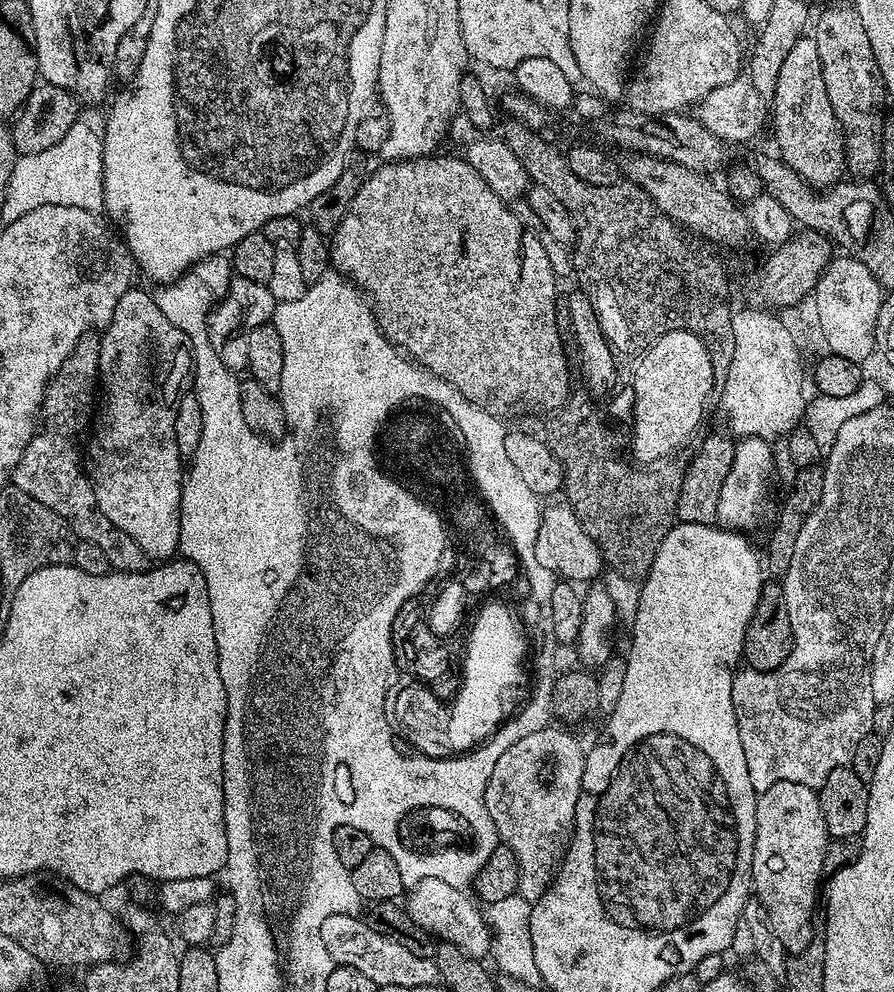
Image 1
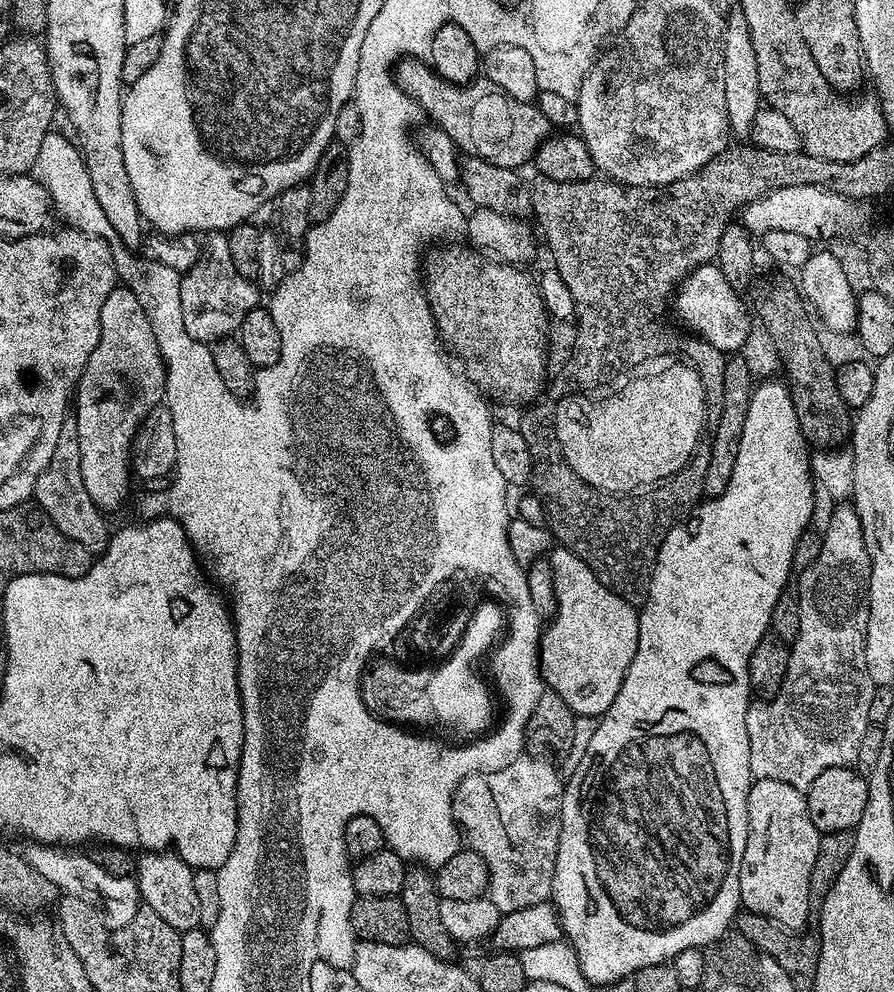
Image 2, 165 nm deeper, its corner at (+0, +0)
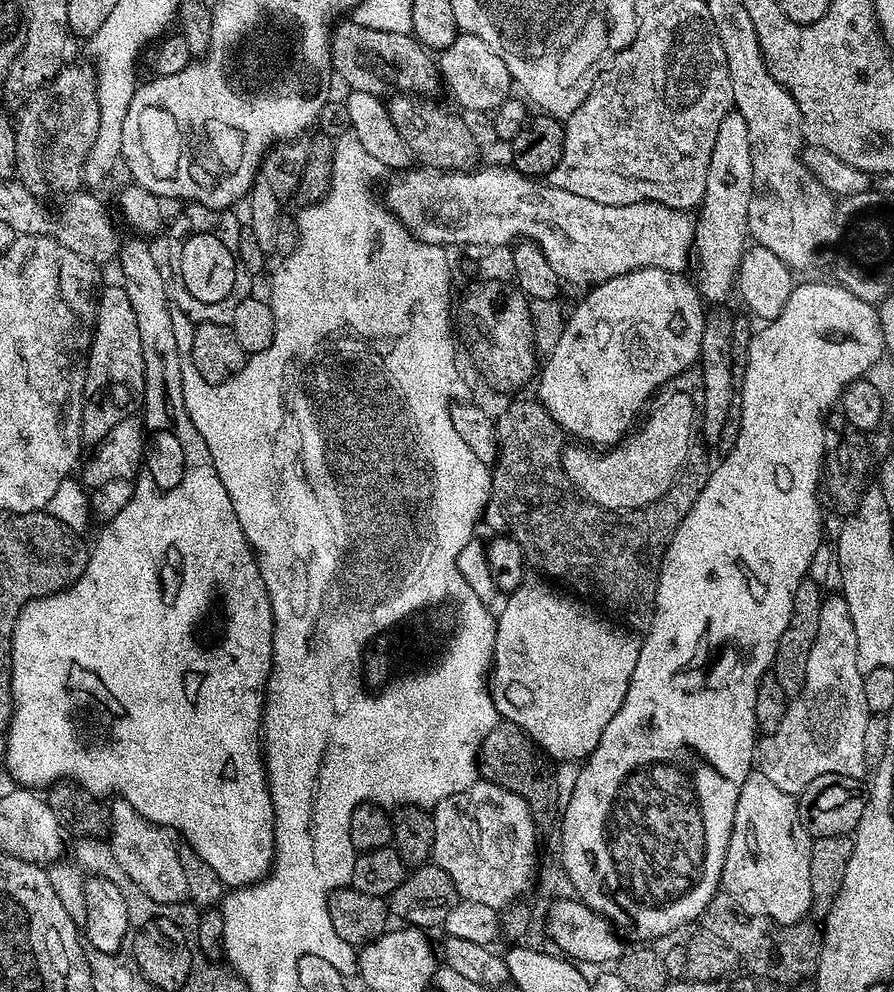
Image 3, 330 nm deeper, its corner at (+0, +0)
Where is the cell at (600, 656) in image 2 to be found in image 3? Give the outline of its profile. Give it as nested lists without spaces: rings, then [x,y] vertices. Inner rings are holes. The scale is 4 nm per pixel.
[[[525,575],[519,586],[507,593],[506,599],[499,605],[492,647],[490,691],[497,713],[503,719],[505,716],[509,725],[519,728],[545,757],[553,756],[556,762],[583,762],[594,746],[598,746],[598,738],[602,738],[606,722],[618,714],[618,706],[622,706],[626,698],[634,666],[638,666],[640,651],[631,637],[605,627],[604,623],[595,619],[579,599],[563,596],[551,586],[539,575]]]

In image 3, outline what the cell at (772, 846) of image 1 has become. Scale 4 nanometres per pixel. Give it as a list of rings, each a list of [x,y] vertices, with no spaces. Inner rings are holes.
[[[754,770],[742,782],[742,794],[734,810],[734,826],[730,830],[730,842],[726,846],[726,862],[720,879],[723,891],[742,906],[748,914],[767,916],[775,924],[797,924],[811,908],[810,854],[813,837],[802,826],[798,800],[793,793],[778,790],[770,778]]]

